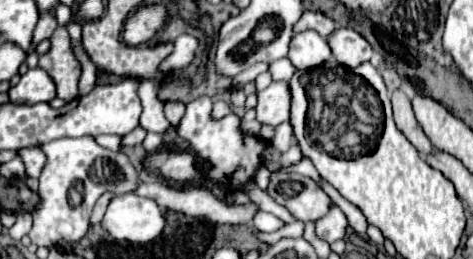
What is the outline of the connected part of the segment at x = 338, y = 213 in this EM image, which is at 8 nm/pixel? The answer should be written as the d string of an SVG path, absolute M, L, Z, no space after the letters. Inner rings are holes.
M333 205L329 209L329 213L317 221L315 233L317 233L317 237L325 239L327 243L335 243L339 239L345 239L347 227L349 227L347 215L337 205Z

